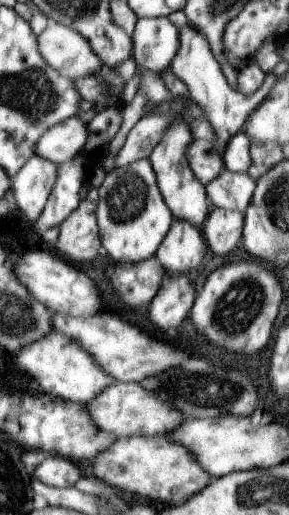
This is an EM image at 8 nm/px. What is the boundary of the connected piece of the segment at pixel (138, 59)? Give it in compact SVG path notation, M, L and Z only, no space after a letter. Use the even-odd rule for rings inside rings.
M166 17L138 19L129 37L135 64L159 74L178 50L179 32Z

